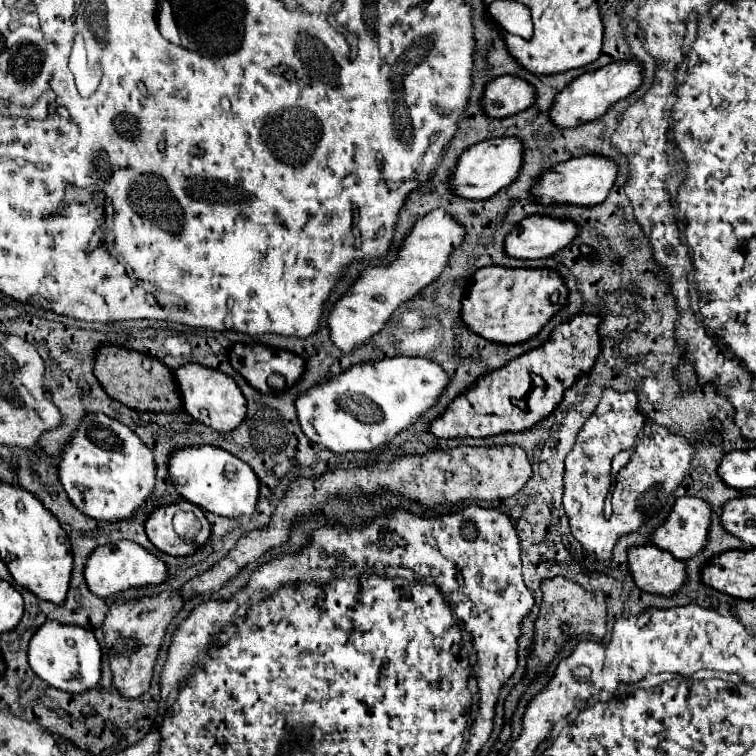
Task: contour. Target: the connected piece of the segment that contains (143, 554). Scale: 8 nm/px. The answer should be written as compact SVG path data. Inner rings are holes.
M121 540L117 544L109 544L109 546L97 548L89 556L89 560L85 564L87 586L99 598L109 598L109 596L115 596L117 592L125 592L129 588L141 588L141 586L149 586L149 584L161 584L167 578L169 578L167 566L155 554L147 552L145 548L141 548L139 544L129 542L129 540Z

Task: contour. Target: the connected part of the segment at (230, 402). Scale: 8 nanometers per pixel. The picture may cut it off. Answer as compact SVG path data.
M185 364L185 368L175 370L175 380L185 412L189 412L197 422L203 422L217 432L231 432L241 424L241 420L245 420L247 400L231 376L199 364Z

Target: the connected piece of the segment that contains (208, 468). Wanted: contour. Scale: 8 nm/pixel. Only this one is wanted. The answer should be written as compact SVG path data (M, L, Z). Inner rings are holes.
M189 446L183 450L173 452L169 460L169 476L177 488L177 492L201 506L203 510L209 510L217 516L225 518L239 518L239 516L253 516L257 512L257 502L259 502L259 478L237 456L217 448L217 446Z

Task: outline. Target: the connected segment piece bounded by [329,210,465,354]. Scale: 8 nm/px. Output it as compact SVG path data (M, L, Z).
M433 210L425 218L417 220L413 232L405 238L397 258L385 268L365 268L353 290L335 304L329 314L333 344L343 354L349 354L353 352L353 348L363 346L369 338L379 334L401 304L415 298L423 288L427 288L441 276L463 238L465 226L445 210Z

